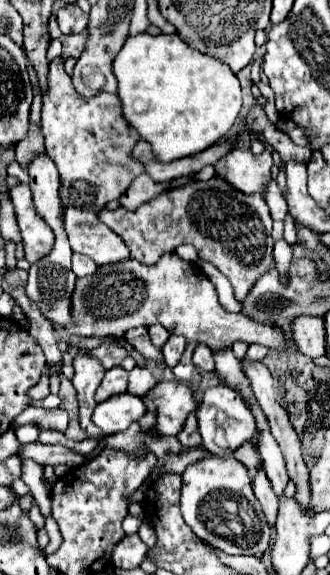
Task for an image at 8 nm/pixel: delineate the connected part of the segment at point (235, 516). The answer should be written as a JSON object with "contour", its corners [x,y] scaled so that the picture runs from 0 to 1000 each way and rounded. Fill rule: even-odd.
{"contour":[[[624,795],[552,823],[552,899],[600,937],[691,965],[800,962],[818,944],[818,917],[764,854],[752,816],[715,798]]]}

